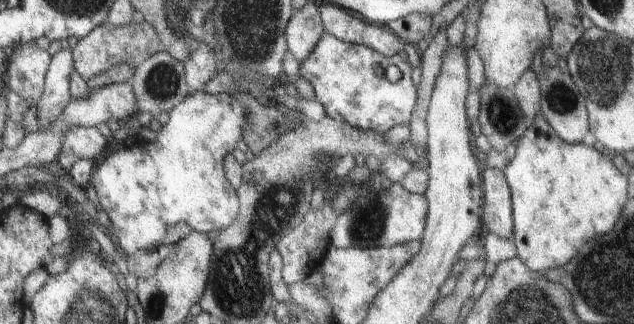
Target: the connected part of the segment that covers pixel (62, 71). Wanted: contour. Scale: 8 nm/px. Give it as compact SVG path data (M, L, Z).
M62 49L52 60L46 78L46 95L38 103L38 119L42 130L56 123L66 107L74 99L72 75L76 71L76 59L72 49Z

